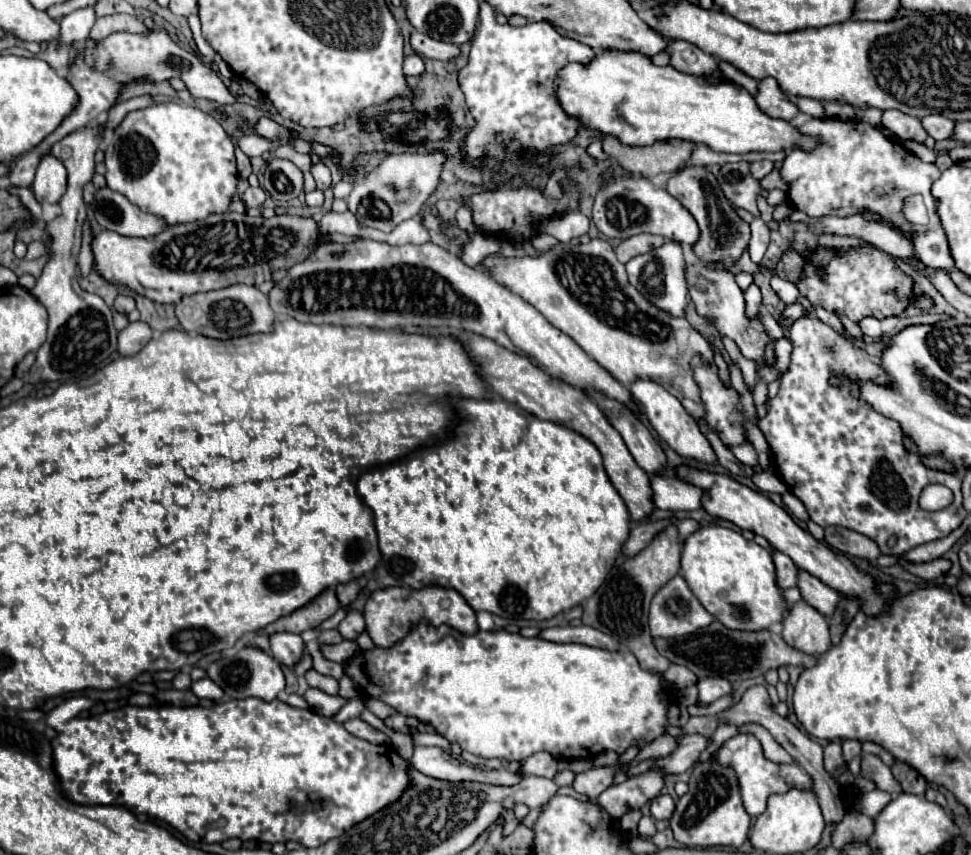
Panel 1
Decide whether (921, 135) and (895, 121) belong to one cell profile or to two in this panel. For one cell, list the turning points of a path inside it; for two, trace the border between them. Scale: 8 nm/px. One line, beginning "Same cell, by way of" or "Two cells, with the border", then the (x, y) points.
Same cell, by way of (915, 127)

